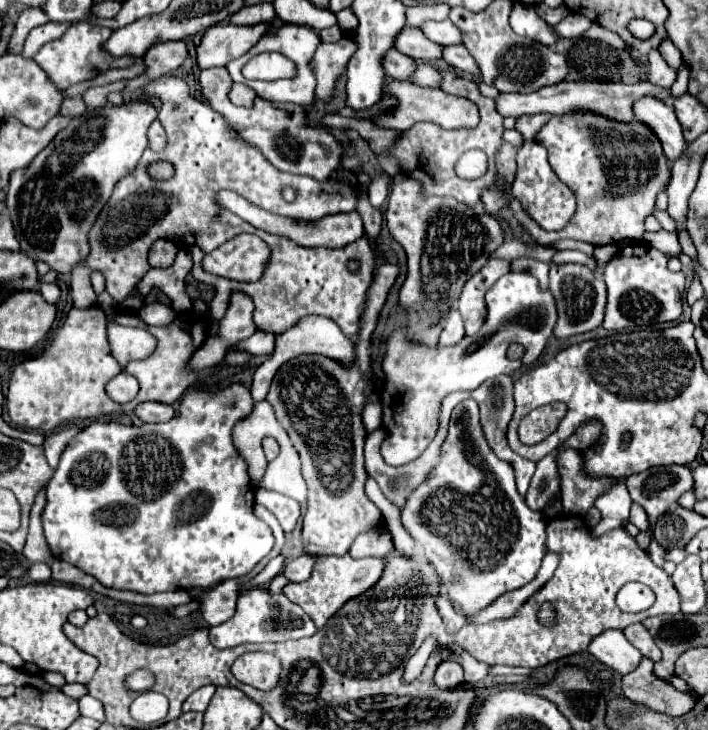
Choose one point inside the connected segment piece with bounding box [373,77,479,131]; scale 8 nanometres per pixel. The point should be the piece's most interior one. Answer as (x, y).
(416, 104)

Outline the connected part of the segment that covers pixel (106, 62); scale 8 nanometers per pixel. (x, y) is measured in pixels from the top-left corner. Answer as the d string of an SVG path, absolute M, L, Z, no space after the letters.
M85 21L73 23L63 33L63 37L45 43L39 49L39 53L33 57L33 61L45 71L45 75L49 77L49 81L53 85L57 85L59 89L67 89L67 87L71 87L71 85L75 85L79 81L93 79L93 77L97 77L101 73L107 73L111 69L125 69L125 67L131 67L131 65L139 63L139 59L133 57L133 55L109 57L109 53L103 51L103 43L111 37L111 33L113 33L111 29L99 27L99 25L93 25L93 23L85 23Z

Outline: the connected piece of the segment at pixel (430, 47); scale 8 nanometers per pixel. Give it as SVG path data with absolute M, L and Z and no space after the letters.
M405 27L401 37L397 37L397 51L405 53L407 57L413 57L415 61L437 61L443 59L443 47L433 43L423 35L421 29Z

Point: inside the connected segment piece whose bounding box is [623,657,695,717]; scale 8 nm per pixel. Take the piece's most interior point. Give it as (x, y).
(642, 687)

